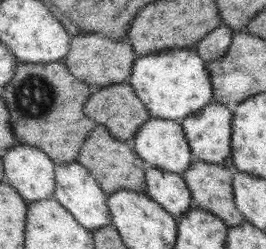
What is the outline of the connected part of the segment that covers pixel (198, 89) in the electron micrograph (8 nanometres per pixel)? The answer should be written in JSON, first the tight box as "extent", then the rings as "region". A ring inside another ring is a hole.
{"extent":[128,47,214,121],"region":[[[192,47],[165,49],[139,57],[128,83],[146,103],[151,118],[183,121],[213,103],[214,84],[206,62]]]}

